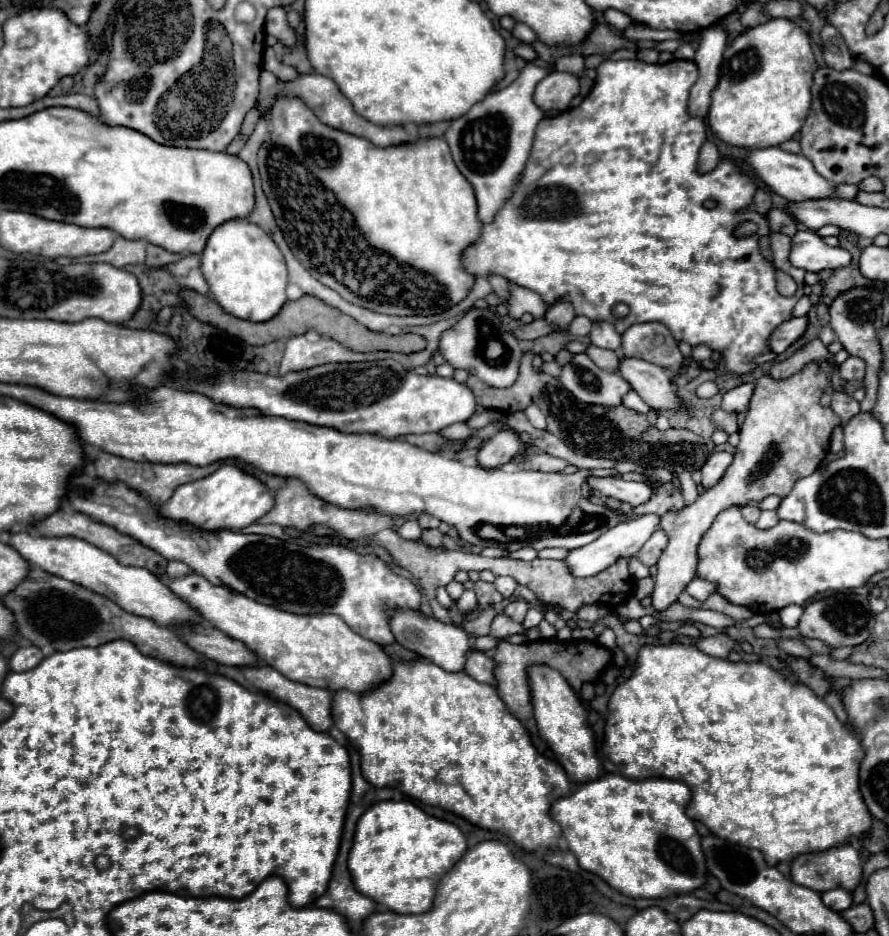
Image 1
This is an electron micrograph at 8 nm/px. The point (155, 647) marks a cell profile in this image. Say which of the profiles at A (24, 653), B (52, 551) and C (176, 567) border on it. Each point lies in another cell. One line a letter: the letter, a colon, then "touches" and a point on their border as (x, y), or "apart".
A: touches (33, 644)
B: touches (101, 595)
C: apart

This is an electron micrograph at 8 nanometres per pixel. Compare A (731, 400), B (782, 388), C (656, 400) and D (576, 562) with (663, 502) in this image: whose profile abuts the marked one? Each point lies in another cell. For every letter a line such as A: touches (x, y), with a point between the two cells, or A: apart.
A: apart
B: touches (673, 508)
C: apart
D: touches (646, 513)

